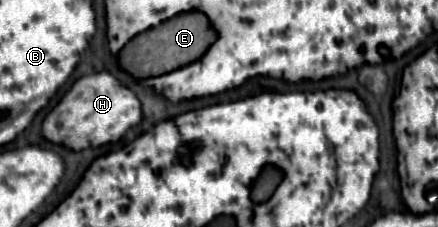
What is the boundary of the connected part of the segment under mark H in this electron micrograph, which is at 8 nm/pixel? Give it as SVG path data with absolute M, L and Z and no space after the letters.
M100 72L74 82L64 98L44 118L42 136L52 144L60 144L74 152L80 152L84 148L98 148L118 142L120 136L140 120L142 112L136 94L122 86L112 74Z

